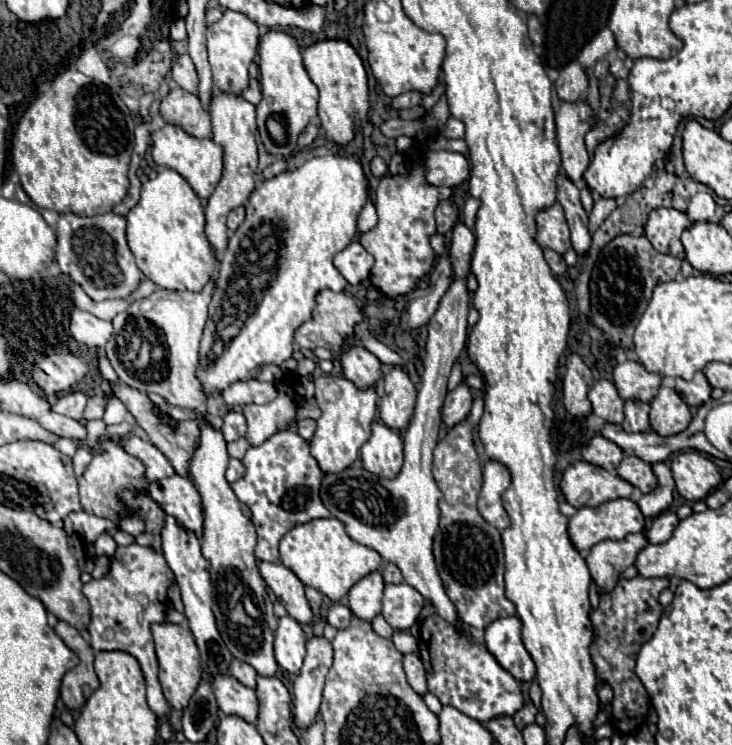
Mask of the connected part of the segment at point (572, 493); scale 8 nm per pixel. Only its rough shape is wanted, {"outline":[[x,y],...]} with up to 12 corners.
{"outline":[[582,460],[560,478],[568,504],[600,506],[634,488]]}

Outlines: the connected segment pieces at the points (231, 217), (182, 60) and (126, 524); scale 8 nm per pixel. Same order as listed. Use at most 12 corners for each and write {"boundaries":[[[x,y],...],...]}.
{"boundaries":[[[244,206],[230,210],[228,230],[236,230],[244,220]],[[188,54],[178,56],[172,78],[186,92],[198,90],[198,72]],[[122,518],[120,530],[132,536],[144,532],[142,518]]]}

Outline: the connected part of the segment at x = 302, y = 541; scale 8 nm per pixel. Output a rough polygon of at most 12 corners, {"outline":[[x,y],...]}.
{"outline":[[332,516],[294,526],[280,562],[332,602],[382,568]]}

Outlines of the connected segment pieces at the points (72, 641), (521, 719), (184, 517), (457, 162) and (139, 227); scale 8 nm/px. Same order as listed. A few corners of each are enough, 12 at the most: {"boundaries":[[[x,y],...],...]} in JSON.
{"boundaries":[[[68,622],[56,634],[80,658],[64,674],[60,696],[70,710],[80,708],[100,686],[94,650]],[[526,702],[512,718],[518,728],[536,720],[536,706]],[[180,474],[150,484],[148,494],[184,528],[202,536],[202,504]],[[448,150],[426,152],[426,180],[460,186],[468,160]],[[156,168],[126,216],[156,286],[202,292],[218,268],[202,202]]]}

